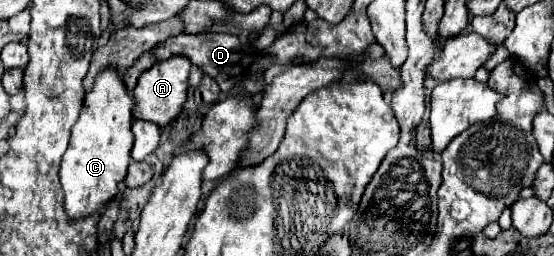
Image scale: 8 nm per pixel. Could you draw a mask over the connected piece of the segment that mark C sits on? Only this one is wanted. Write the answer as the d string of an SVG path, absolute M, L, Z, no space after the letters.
M113 66L103 68L95 76L93 90L85 96L81 116L71 130L69 148L59 170L65 192L65 210L71 218L83 218L101 210L119 192L117 184L125 178L131 162L133 106L135 98L129 94L123 74Z

